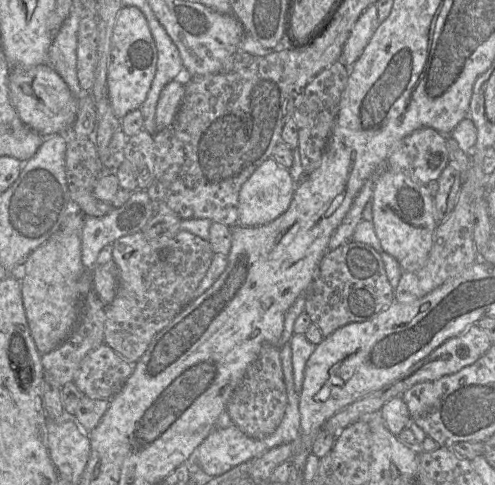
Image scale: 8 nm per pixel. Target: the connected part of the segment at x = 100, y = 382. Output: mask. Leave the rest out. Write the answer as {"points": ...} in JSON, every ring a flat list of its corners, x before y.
{"points":[[103,343,83,360,74,382,84,396,111,400,133,371,134,364]]}

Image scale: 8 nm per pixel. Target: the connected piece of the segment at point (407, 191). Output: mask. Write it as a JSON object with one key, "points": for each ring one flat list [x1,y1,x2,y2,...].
{"points":[[387,170,376,181,371,202,372,223,383,250,398,261,403,272,421,268,428,259,438,226,434,199,426,185,402,172]]}

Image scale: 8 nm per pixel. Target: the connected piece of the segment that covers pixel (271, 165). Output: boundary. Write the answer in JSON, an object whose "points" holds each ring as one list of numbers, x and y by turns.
{"points":[[273,158,263,162,242,185,238,197,239,224,252,227,273,222,289,208,296,184,290,171,277,164]]}

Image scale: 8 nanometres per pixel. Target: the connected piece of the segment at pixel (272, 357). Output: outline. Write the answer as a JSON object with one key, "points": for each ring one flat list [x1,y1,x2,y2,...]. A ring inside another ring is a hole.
{"points":[[264,345,257,359,251,364,243,379,236,387,228,402,226,411,233,424,246,436,263,439,271,435,281,423,288,396,283,379,280,348,276,345]]}

